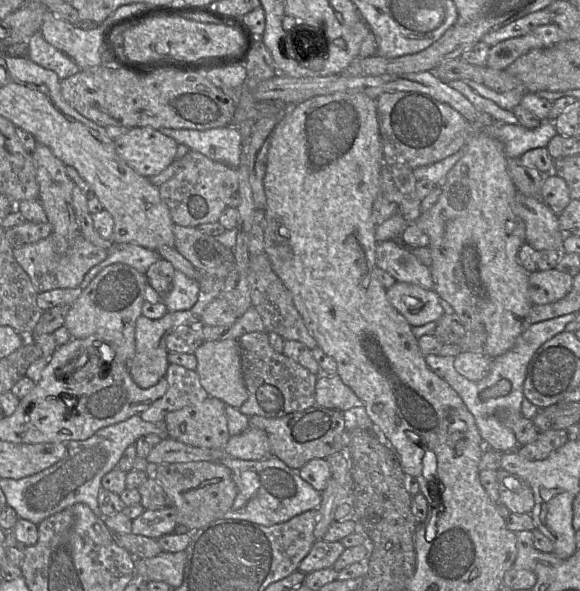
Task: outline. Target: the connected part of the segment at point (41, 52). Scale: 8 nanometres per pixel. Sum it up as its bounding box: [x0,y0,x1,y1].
[27,32,81,80]

